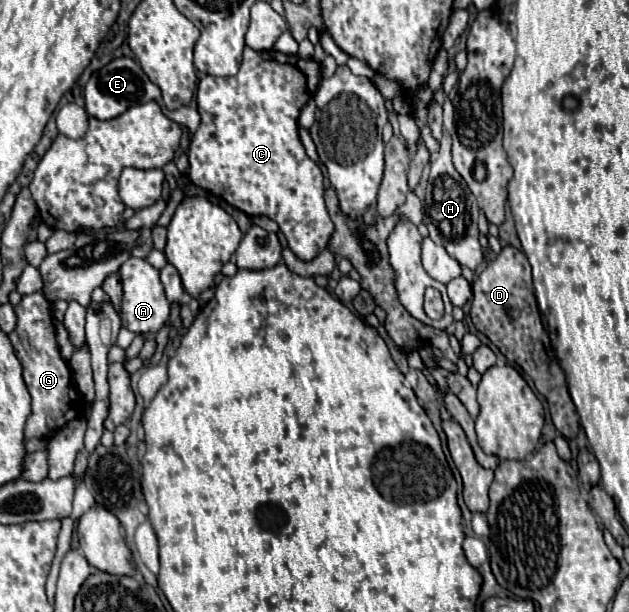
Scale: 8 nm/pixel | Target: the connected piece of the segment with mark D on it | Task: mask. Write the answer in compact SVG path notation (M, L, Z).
M504 246L500 254L478 274L472 282L472 306L470 318L478 332L486 334L494 346L510 360L516 362L524 372L530 374L534 386L548 400L550 416L554 426L566 436L574 438L580 430L576 406L568 394L564 372L560 370L558 358L550 346L550 338L542 326L540 310L534 296L532 274L528 258L514 246Z

